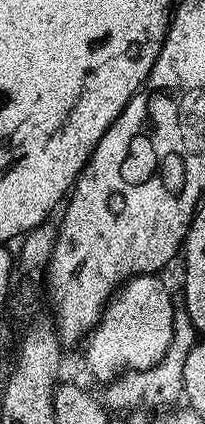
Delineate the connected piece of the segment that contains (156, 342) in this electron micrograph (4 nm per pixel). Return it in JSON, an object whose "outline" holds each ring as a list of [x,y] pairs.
{"outline":[[[136,274],[127,278],[118,287],[114,297],[106,303],[106,311],[102,313],[98,325],[85,339],[86,366],[90,369],[91,376],[99,378],[100,383],[111,383],[118,375],[125,374],[132,369],[135,371],[152,369],[165,356],[165,350],[173,338],[176,306],[170,299],[169,288],[160,279],[158,274]]]}

